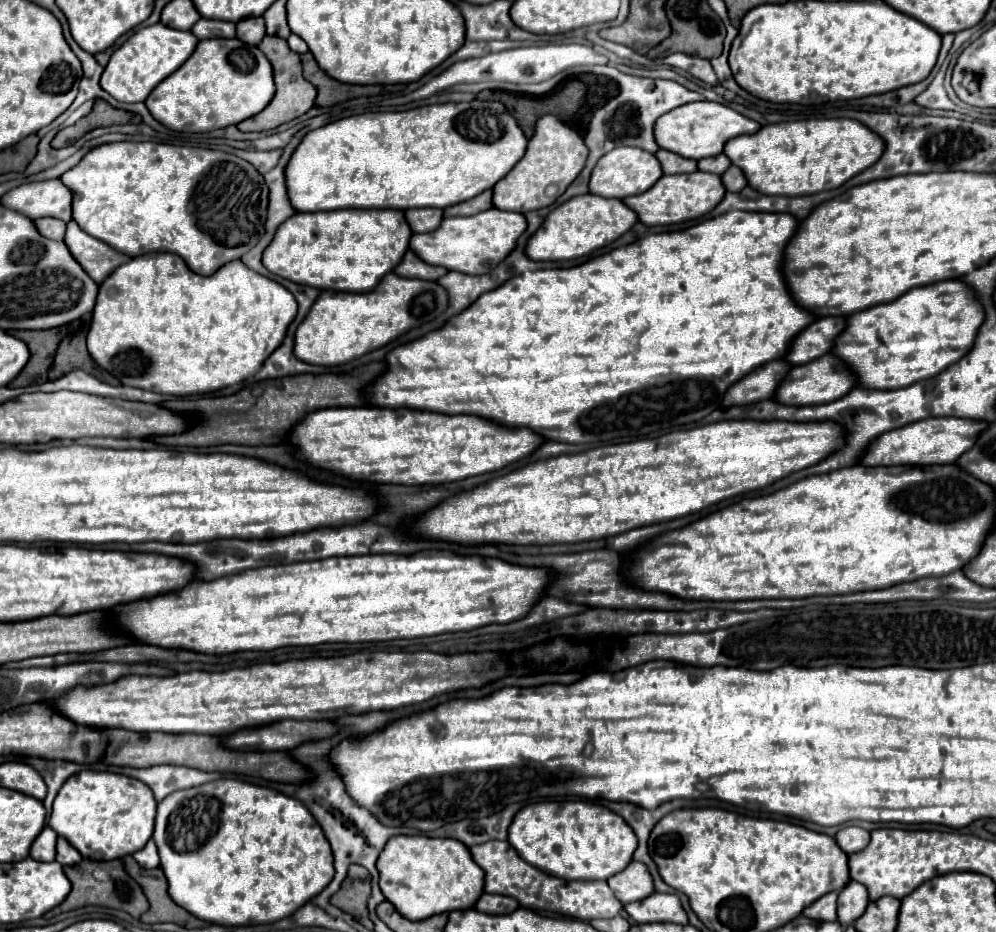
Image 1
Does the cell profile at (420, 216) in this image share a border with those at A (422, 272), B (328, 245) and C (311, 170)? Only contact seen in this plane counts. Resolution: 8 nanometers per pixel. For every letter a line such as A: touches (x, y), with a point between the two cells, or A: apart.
A: apart
B: touches (407, 222)
C: touches (424, 207)

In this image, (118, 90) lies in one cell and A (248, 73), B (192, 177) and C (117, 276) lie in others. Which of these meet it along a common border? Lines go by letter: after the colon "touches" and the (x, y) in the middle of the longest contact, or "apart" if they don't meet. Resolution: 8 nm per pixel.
A: touches (172, 73)
B: apart
C: apart

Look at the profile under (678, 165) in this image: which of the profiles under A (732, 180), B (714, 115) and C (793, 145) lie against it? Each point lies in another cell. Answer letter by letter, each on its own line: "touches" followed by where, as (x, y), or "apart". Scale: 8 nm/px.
A: apart
B: touches (677, 154)
C: apart

